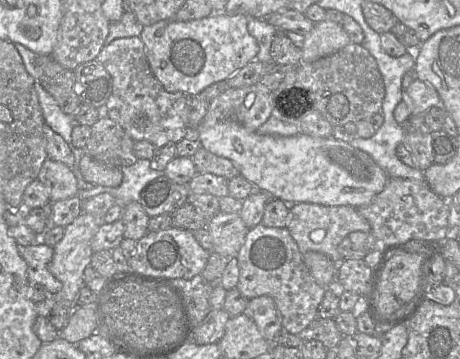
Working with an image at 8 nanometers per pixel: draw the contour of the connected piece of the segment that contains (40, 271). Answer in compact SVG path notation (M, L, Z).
M34 242L29 246L20 247L20 253L27 263L27 277L30 285L42 285L50 294L56 294L61 290L61 282L49 270L53 247L43 242Z

